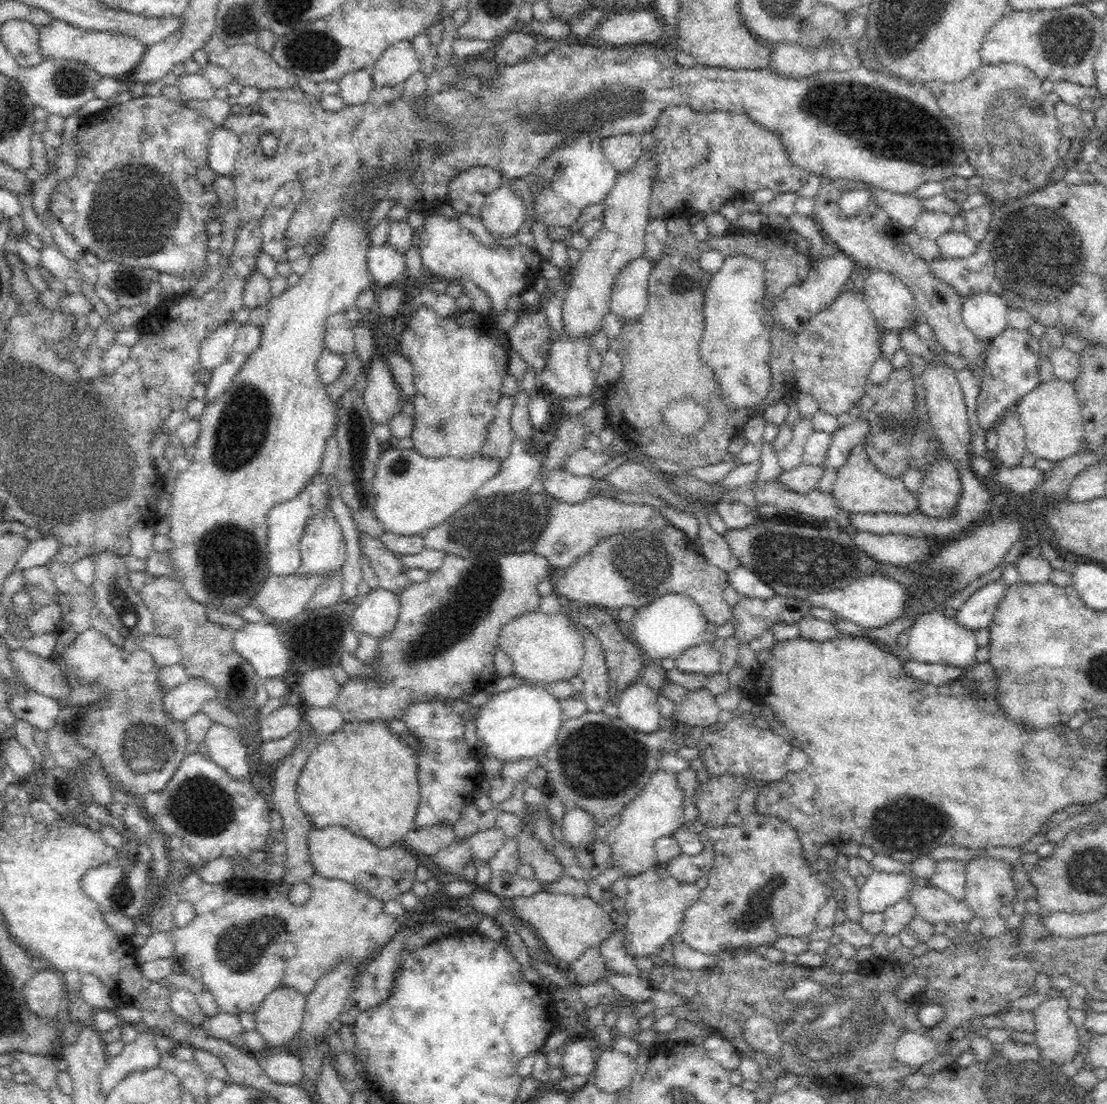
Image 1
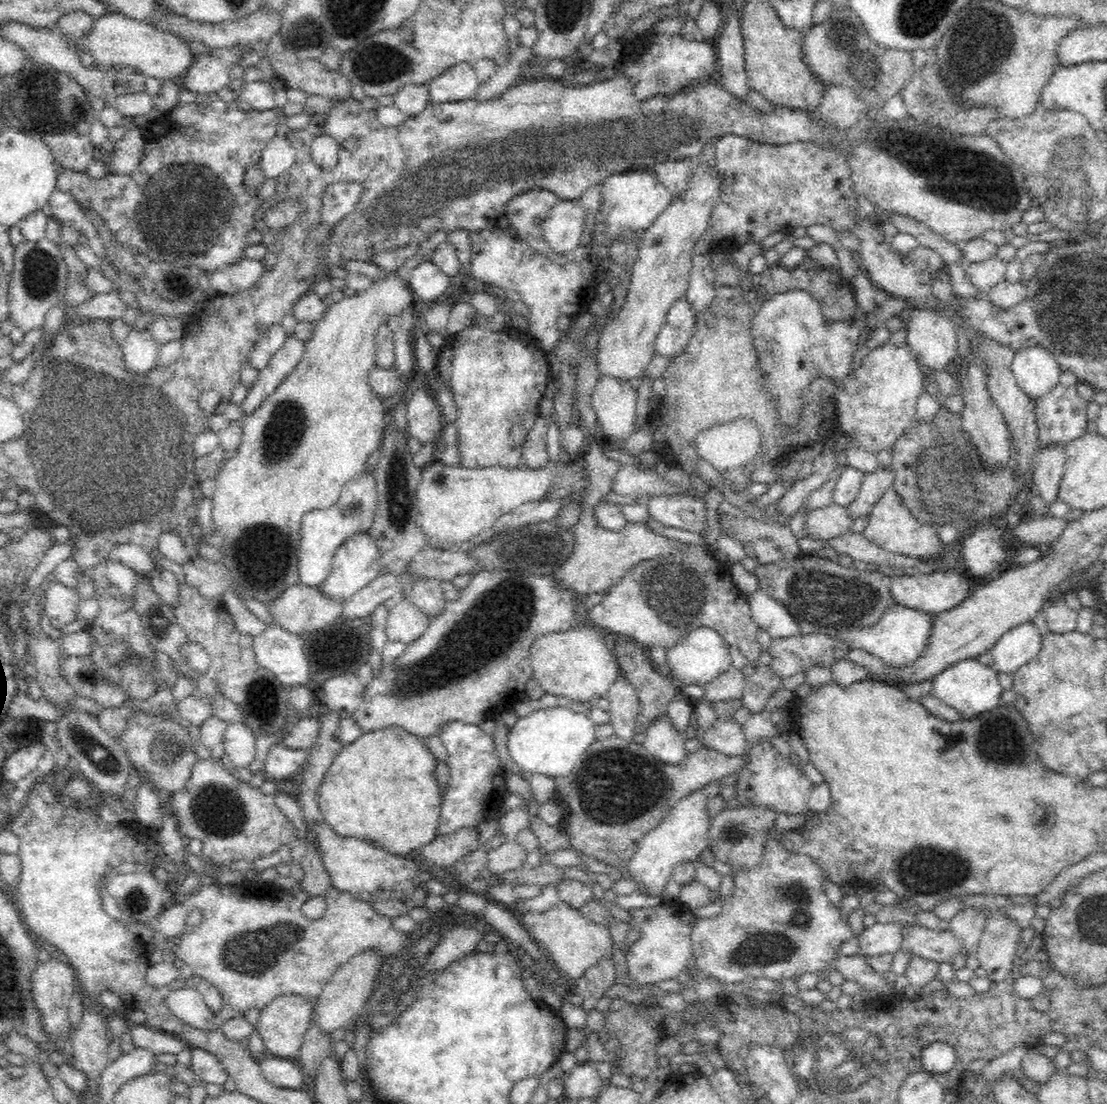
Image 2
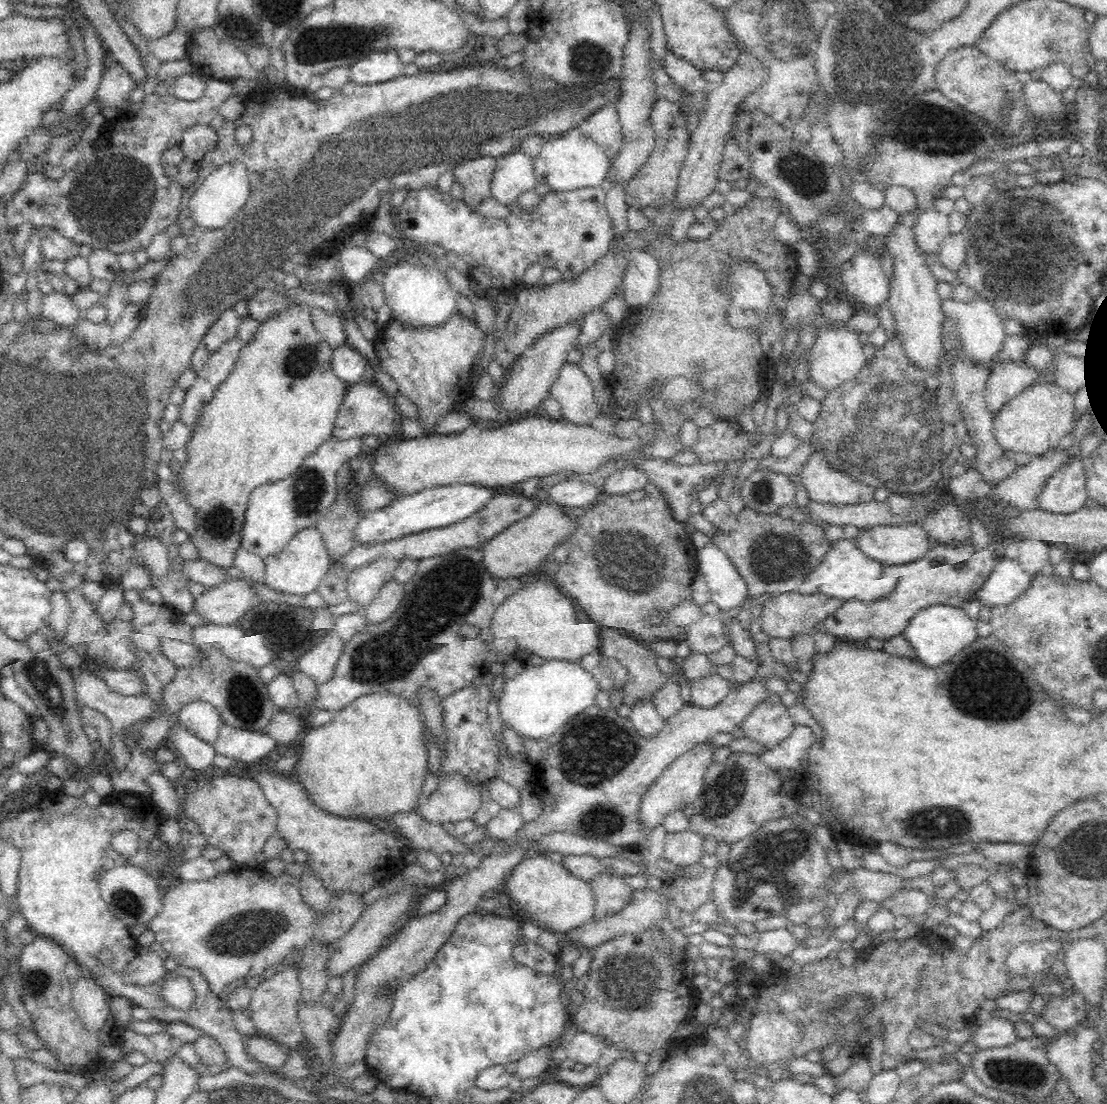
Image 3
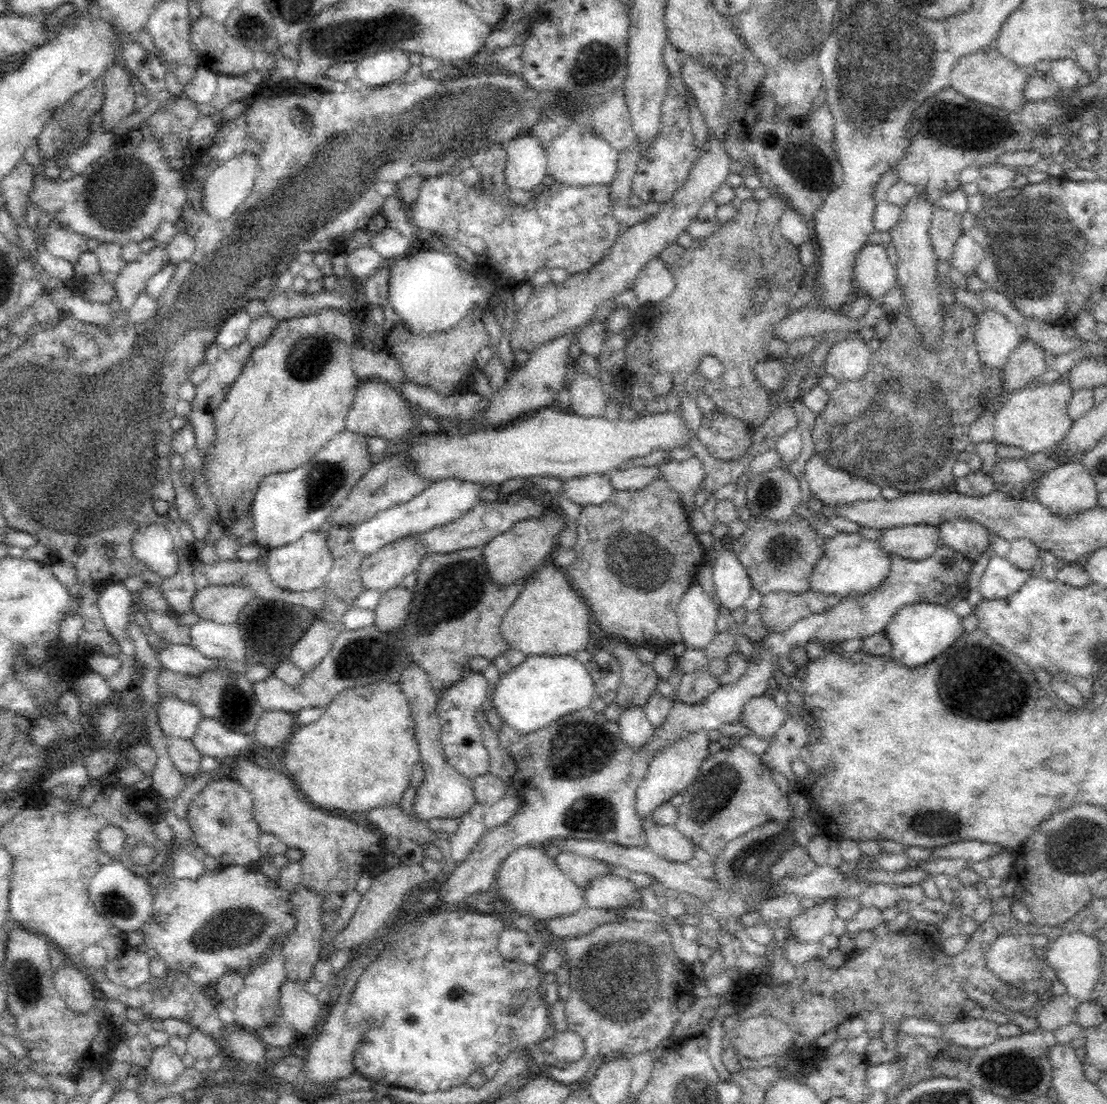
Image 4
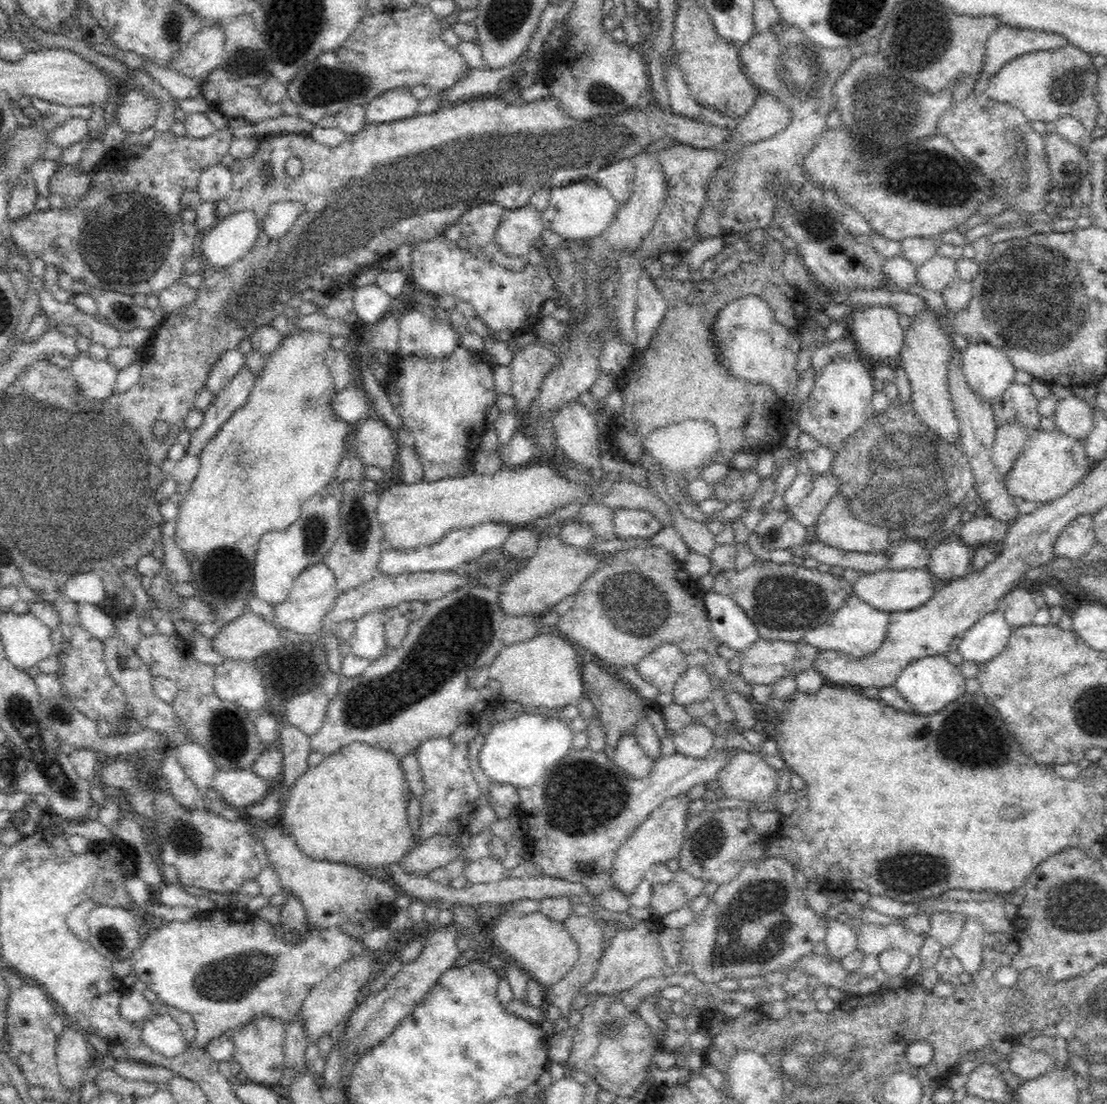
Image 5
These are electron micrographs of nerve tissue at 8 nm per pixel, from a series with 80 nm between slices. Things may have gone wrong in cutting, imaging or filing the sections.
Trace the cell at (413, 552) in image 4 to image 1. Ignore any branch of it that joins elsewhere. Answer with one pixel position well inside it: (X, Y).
(377, 617)

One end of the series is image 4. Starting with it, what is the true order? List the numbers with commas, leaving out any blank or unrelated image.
4, 3, 5, 2, 1

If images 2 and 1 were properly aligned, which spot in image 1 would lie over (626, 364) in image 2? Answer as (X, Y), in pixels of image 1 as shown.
(580, 335)

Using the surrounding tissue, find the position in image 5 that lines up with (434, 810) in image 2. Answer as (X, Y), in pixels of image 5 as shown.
(406, 831)

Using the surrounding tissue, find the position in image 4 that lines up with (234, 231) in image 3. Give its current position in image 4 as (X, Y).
(244, 230)

